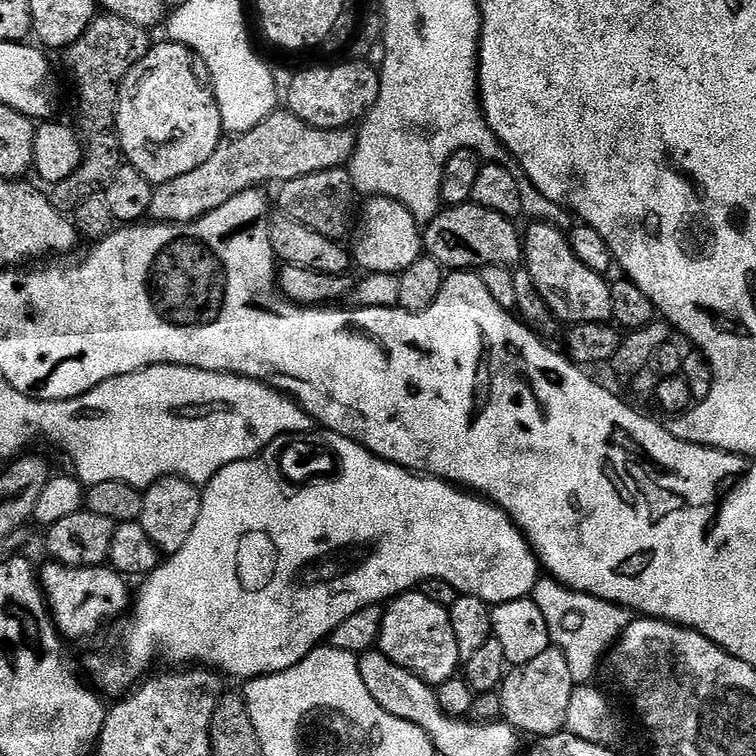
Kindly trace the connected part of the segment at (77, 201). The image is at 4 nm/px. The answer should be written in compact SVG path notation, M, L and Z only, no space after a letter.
M100 14L82 34L82 38L75 40L63 53L64 64L72 71L72 84L76 87L76 116L80 119L79 131L83 133L84 160L78 170L70 174L70 178L51 185L50 199L59 212L75 213L86 198L101 195L110 178L114 178L120 169L120 142L113 131L116 126L116 101L120 99L120 83L128 71L148 53L148 36L149 29L139 28L121 16Z

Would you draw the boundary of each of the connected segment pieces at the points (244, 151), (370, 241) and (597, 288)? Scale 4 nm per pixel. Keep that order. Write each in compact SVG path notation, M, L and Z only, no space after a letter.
M277 110L250 130L225 135L214 154L210 154L202 166L190 170L190 174L155 185L148 216L165 224L189 224L218 210L218 206L230 202L230 198L247 188L265 186L271 180L283 182L345 167L356 149L356 138L357 133L351 127L315 128L313 124L302 122L293 112Z
M370 196L363 201L364 209L359 209L351 233L350 255L358 269L365 268L365 273L382 274L404 272L422 255L422 228L417 224L414 214L394 198Z
M532 222L529 225L522 232L522 264L553 317L560 322L565 320L568 326L609 323L612 320L611 283L576 257L571 239L563 227L543 222Z

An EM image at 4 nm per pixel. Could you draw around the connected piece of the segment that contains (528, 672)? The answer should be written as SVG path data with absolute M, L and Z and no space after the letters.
M548 647L532 662L513 667L505 675L498 688L503 719L519 733L529 732L532 738L552 736L556 732L563 732L568 723L573 687L570 666L566 666L566 658L559 648Z

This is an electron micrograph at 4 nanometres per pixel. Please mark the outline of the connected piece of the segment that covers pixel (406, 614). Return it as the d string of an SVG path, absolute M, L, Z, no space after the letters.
M422 590L403 592L384 608L378 651L433 686L453 679L457 675L456 667L462 664L451 611L426 598Z

